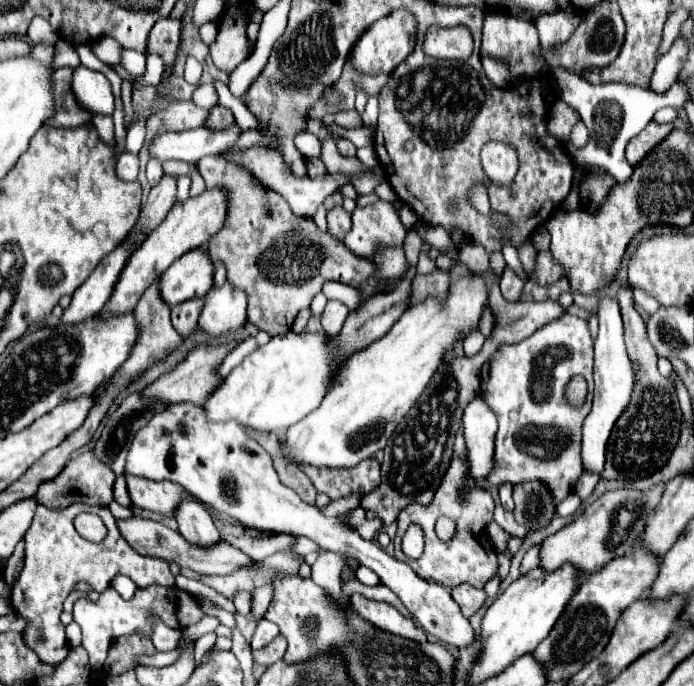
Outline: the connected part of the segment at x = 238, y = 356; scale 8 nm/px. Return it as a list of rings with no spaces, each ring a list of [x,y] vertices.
[[[260,331],[256,337],[248,337],[246,341],[242,341],[242,343],[240,343],[240,345],[238,345],[238,347],[224,359],[222,369],[220,369],[220,371],[222,371],[220,375],[226,377],[226,375],[228,375],[228,373],[230,373],[230,371],[232,371],[244,357],[246,357],[246,355],[250,355],[254,349],[258,349],[260,345],[264,345],[268,339],[270,339],[270,337],[268,337],[264,331]]]

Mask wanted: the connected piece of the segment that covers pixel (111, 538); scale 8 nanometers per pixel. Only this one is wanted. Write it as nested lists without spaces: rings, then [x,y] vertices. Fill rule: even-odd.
[[[74,503],[64,511],[52,511],[46,509],[44,505],[38,505],[34,521],[24,535],[24,541],[26,541],[24,569],[20,571],[12,587],[10,605],[26,621],[22,639],[32,651],[36,651],[42,663],[60,665],[70,653],[70,645],[64,635],[64,625],[60,625],[60,613],[62,613],[62,603],[70,595],[74,585],[84,581],[92,589],[102,593],[110,586],[112,579],[122,573],[128,575],[138,587],[148,587],[148,585],[174,587],[174,575],[170,573],[168,563],[136,555],[136,551],[122,539],[116,527],[116,519],[108,511],[108,507],[90,507],[90,505]],[[82,511],[96,513],[106,525],[108,533],[100,543],[90,543],[76,533],[72,521]],[[38,637],[44,639],[38,641]]]

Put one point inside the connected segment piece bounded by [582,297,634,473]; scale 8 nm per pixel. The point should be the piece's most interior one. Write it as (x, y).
(613, 374)

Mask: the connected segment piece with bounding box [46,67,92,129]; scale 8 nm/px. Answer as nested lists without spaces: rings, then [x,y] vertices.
[[[62,67],[56,69],[52,75],[54,83],[54,99],[56,99],[56,115],[46,123],[48,127],[62,127],[62,129],[74,129],[92,119],[92,115],[84,109],[78,107],[78,101],[72,93],[72,69]]]

